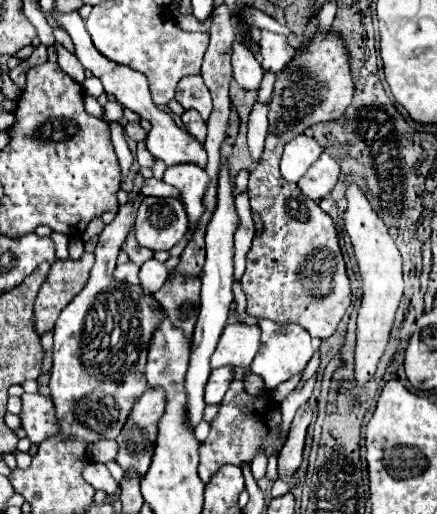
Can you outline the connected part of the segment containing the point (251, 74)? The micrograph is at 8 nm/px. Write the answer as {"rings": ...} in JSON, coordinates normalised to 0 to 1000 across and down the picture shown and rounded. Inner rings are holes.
{"rings":[[[535,82],[531,89],[531,132],[535,132],[535,156],[545,160],[549,171],[572,179],[595,175],[604,136],[595,121],[581,113],[581,105],[563,89],[549,89],[549,82]]]}

